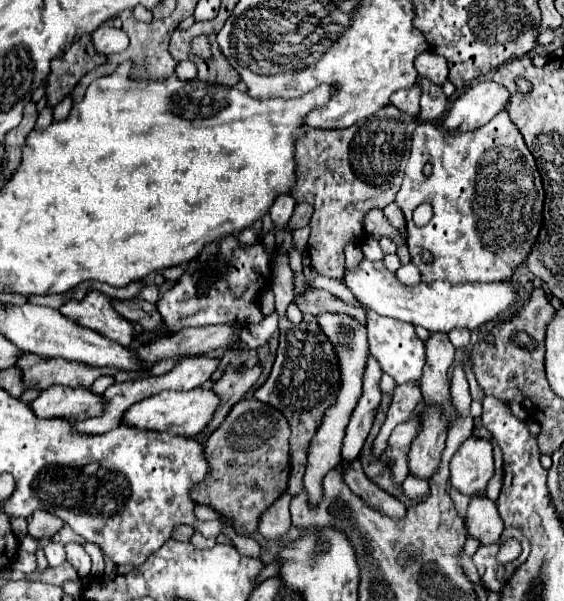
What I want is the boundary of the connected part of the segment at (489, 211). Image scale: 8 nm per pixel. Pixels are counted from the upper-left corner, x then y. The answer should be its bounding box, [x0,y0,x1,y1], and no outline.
[396,112,542,284]

